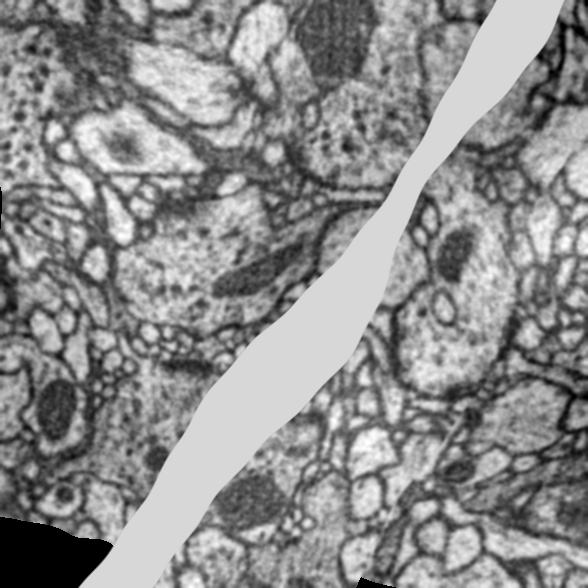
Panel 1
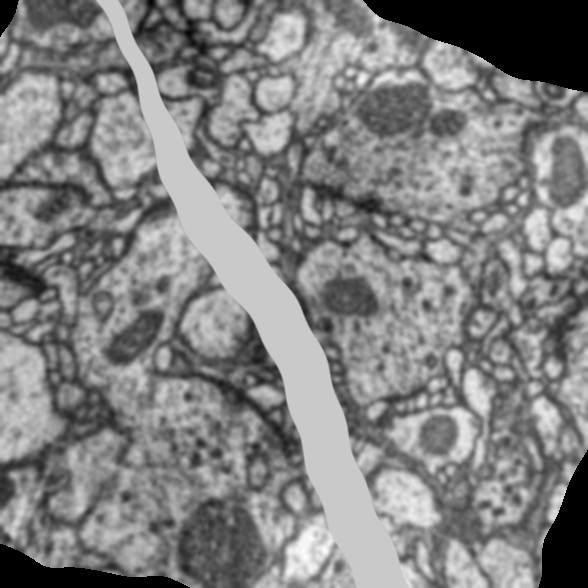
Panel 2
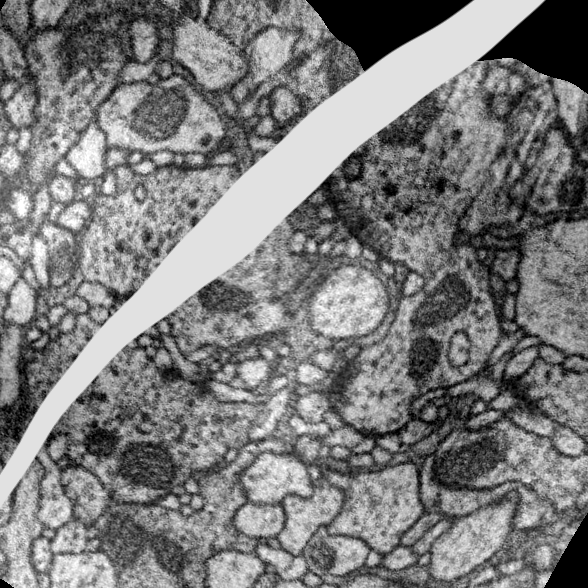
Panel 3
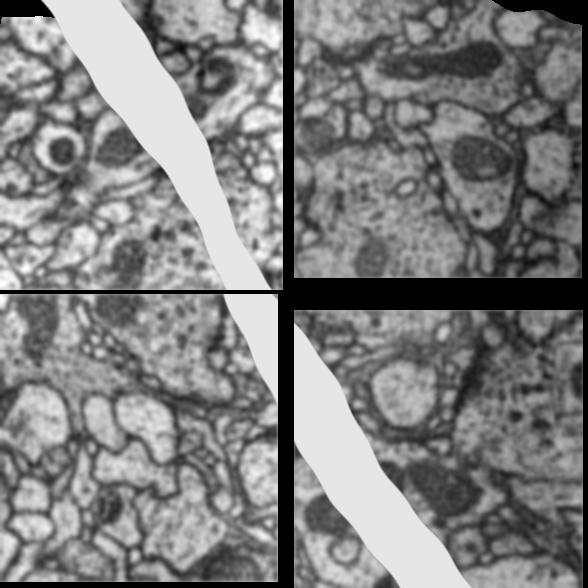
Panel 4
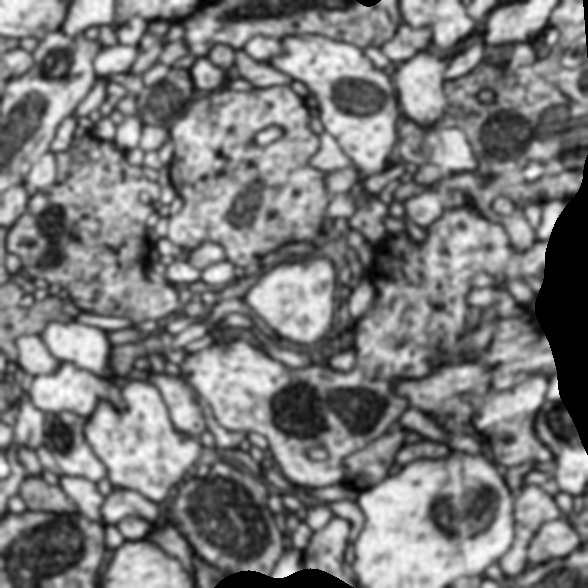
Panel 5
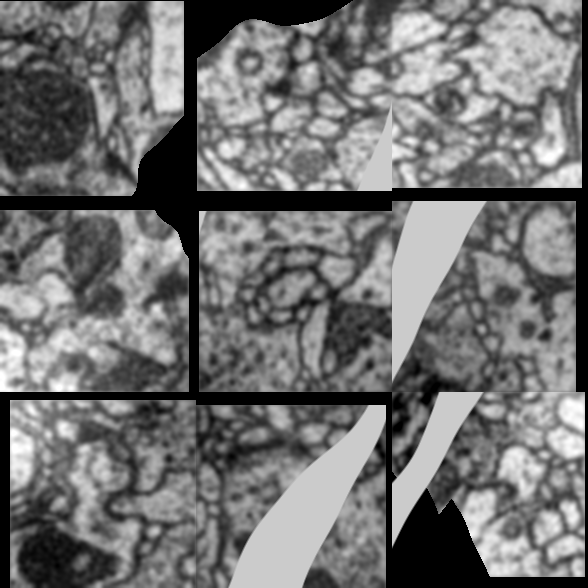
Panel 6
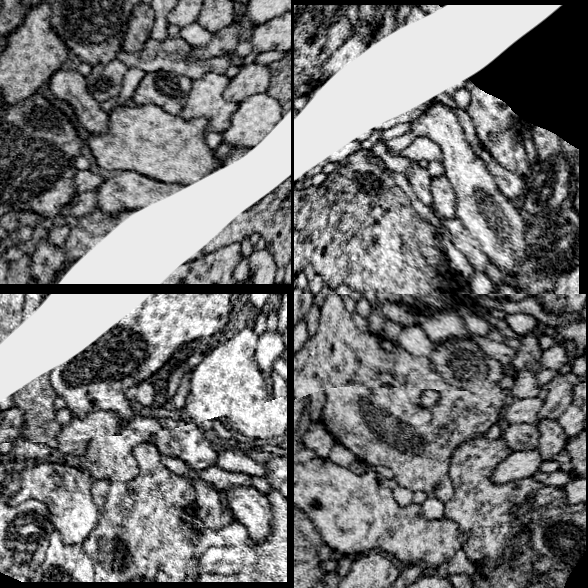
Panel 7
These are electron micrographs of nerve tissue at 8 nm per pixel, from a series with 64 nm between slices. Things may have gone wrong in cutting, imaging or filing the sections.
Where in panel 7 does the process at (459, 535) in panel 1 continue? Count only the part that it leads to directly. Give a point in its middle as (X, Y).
(189, 6)

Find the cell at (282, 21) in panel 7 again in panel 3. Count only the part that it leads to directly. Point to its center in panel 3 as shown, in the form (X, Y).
(232, 575)

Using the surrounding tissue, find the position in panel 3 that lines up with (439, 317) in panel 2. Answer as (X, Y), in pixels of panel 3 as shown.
(117, 234)

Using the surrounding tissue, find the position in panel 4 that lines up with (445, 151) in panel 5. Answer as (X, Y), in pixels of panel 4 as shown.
(570, 223)

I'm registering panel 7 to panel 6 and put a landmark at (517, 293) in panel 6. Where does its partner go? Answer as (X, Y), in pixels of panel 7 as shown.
(419, 547)

